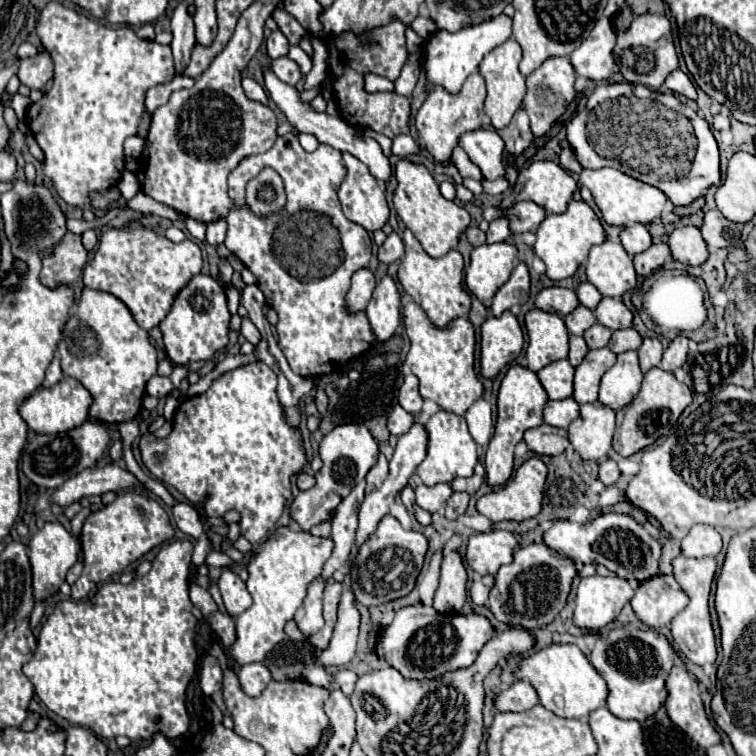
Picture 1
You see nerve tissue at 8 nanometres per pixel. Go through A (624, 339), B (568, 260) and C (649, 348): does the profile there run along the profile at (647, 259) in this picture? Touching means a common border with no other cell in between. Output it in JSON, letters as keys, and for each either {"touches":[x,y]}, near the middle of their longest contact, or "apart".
{"A":"apart","B":"apart","C":"apart"}

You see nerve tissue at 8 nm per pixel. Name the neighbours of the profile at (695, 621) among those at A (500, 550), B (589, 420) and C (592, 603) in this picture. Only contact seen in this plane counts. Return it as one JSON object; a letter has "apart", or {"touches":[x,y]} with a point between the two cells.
{"A":"apart","B":"apart","C":"apart"}

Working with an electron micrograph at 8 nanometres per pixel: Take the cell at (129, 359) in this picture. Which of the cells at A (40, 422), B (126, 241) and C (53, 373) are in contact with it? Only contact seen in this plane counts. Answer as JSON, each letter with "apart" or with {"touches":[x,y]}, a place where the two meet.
{"A":{"touches":[84,388]},"B":{"touches":[122,302]},"C":{"touches":[60,363]}}

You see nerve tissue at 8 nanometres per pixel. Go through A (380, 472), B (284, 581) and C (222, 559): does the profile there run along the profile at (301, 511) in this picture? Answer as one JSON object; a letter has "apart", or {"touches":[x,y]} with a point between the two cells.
{"A":{"touches":[373,464]},"B":{"touches":[299,529]},"C":"apart"}

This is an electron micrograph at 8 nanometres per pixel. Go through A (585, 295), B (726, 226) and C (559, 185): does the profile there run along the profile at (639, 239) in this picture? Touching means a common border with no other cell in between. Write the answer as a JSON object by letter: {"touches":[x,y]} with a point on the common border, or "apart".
{"A":"apart","B":"apart","C":"apart"}

